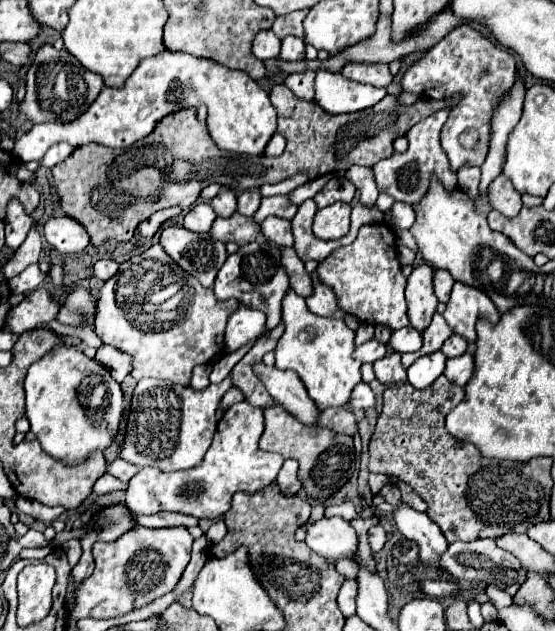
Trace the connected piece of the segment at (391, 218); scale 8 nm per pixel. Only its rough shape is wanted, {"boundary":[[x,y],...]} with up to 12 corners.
{"boundary":[[393,203],[385,221],[395,231],[409,229],[415,221],[413,207]]}

